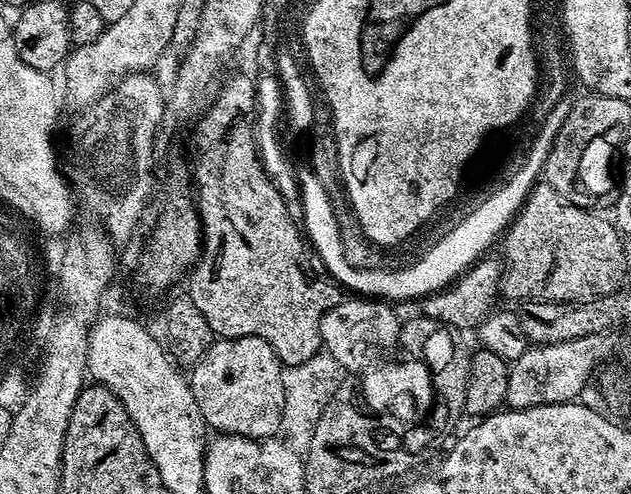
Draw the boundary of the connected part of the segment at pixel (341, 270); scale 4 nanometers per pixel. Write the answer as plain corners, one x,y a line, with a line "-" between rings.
301,166
297,172
307,240
310,242
313,252
315,249
322,259
323,265
328,269
327,274
343,288
347,290
350,288
354,290
351,292
367,295
372,299
385,299
390,303
406,301
409,297
421,299
446,288
474,264
470,259
470,253
466,253
466,245
462,245
462,241
466,241
466,237
458,237
458,233
454,233
454,237
450,237
447,232
443,232
439,236
439,241
419,261
414,261
411,265
396,270
395,273
389,273
391,270
386,267
360,270
352,267
343,257
341,235
337,223
338,213
337,210
334,211
330,201
329,190
320,184
318,177
309,166

